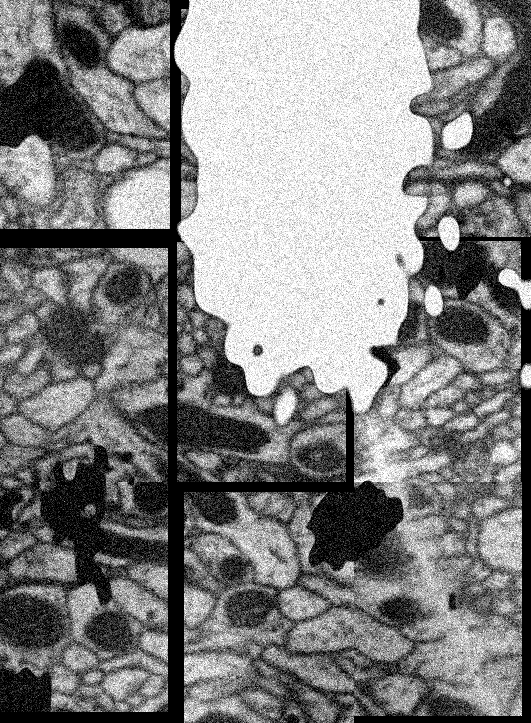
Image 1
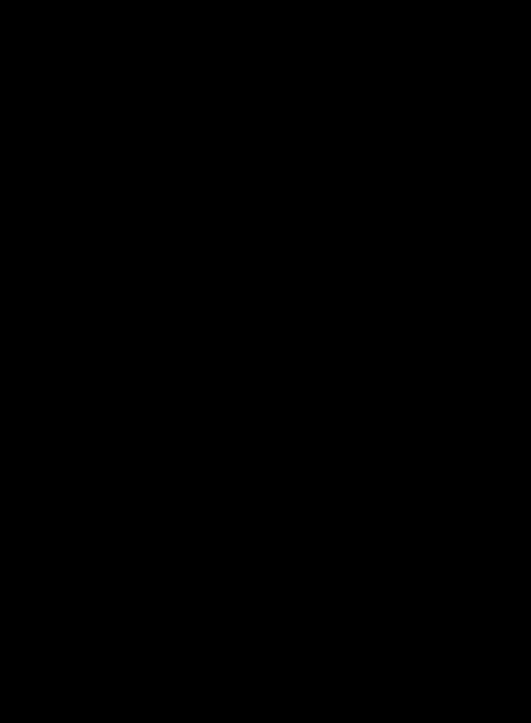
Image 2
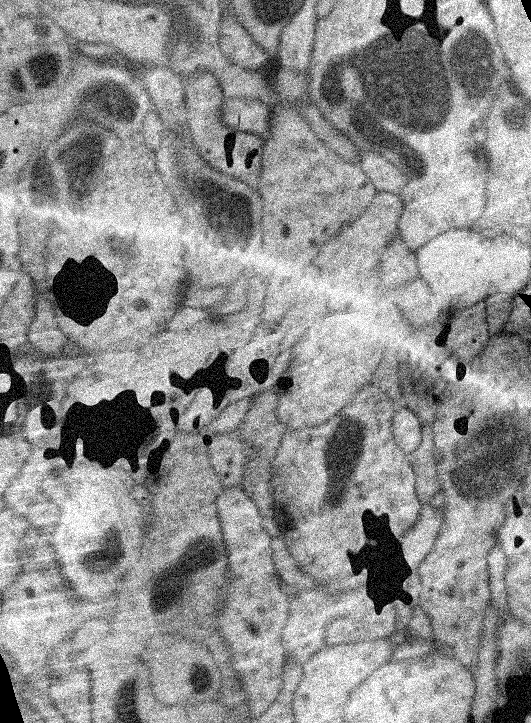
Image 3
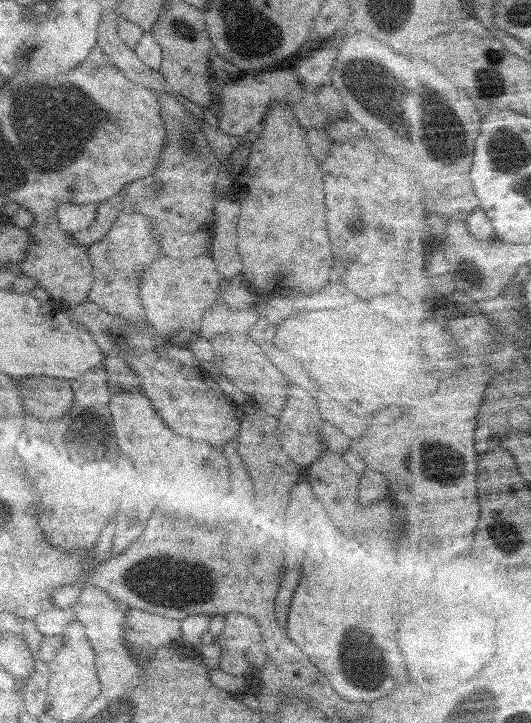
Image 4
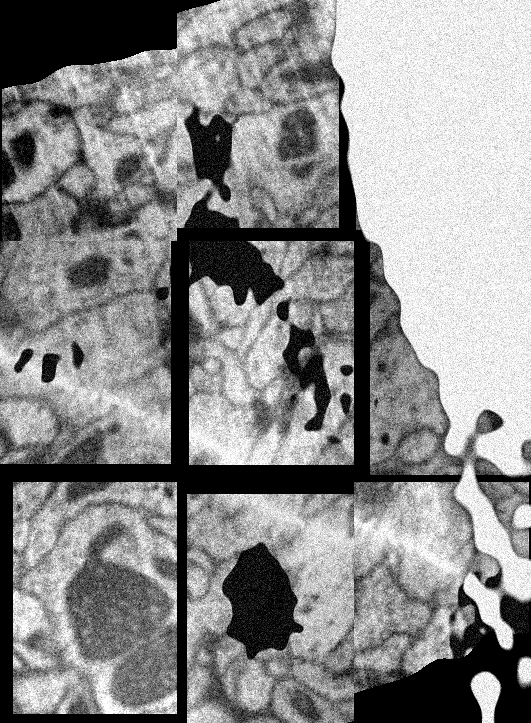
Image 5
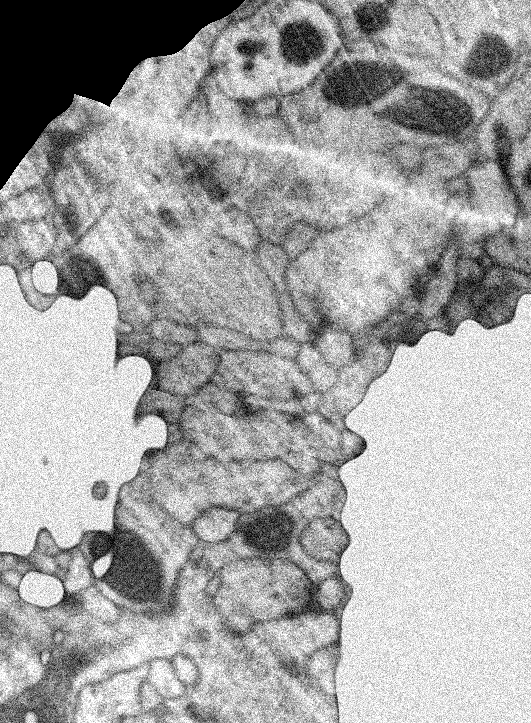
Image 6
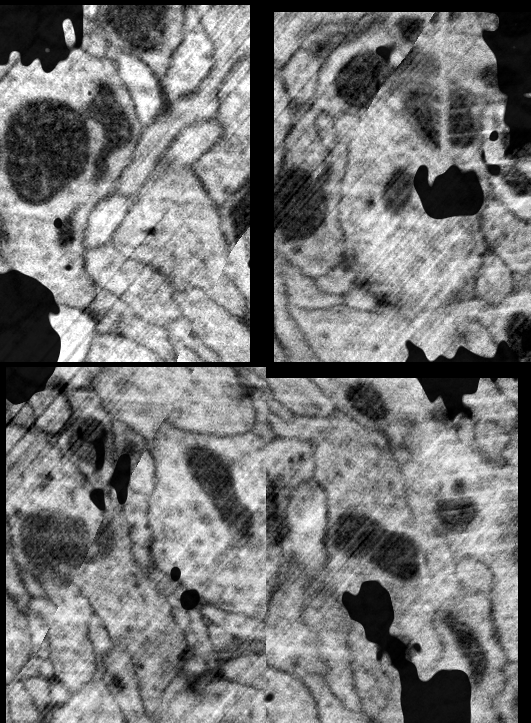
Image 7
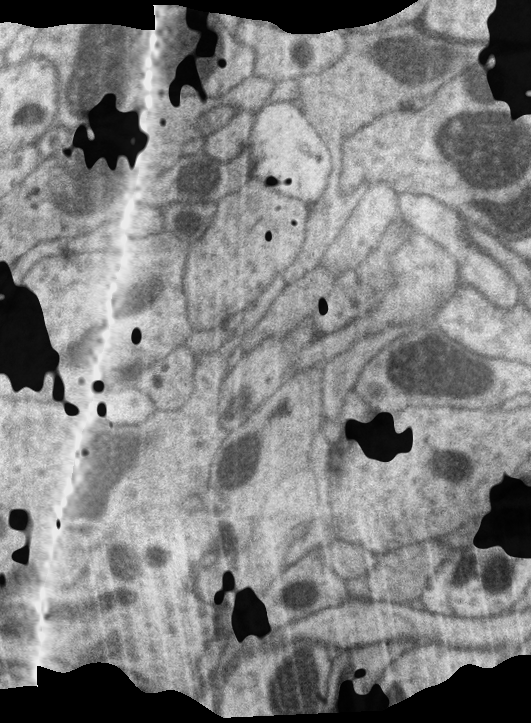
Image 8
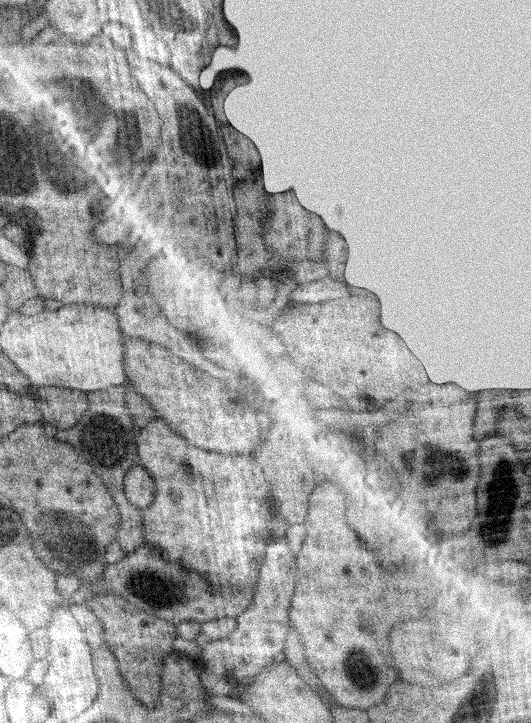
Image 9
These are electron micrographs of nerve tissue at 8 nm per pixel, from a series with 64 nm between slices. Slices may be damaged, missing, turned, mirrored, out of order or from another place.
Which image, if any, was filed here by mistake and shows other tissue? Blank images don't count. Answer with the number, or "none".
1

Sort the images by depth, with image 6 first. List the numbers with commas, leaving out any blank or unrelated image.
6, 4, 5, 9, 3, 7, 8

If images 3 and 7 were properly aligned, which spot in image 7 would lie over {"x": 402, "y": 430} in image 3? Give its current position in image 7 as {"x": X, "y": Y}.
{"x": 144, "y": 470}

